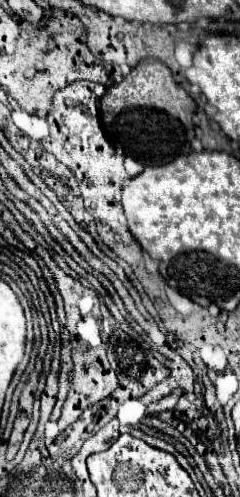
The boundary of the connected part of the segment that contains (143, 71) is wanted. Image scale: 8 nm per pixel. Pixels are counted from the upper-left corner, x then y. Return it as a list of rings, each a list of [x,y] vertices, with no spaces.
[[[154,58],[142,60],[122,82],[110,86],[100,98],[100,120],[106,138],[112,146],[146,166],[166,164],[176,156],[192,152],[192,112],[192,98],[174,82],[172,72]]]

